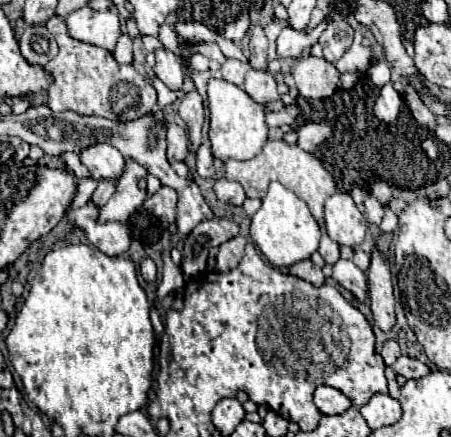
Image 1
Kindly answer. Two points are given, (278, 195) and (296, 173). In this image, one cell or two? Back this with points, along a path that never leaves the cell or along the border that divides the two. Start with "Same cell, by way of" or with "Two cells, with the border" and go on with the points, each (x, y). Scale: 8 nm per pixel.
Two cells, with the border (261, 201), (268, 193), (269, 185), (275, 181), (280, 182), (280, 184), (283, 184), (288, 190), (296, 194), (300, 200), (306, 202), (313, 216)

